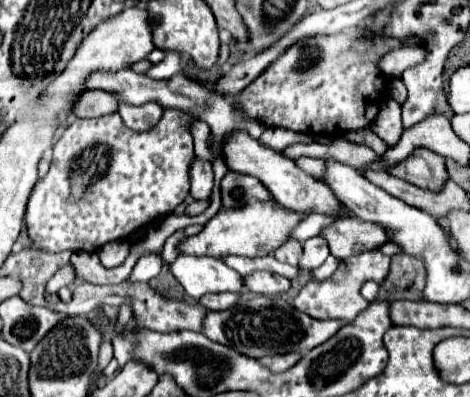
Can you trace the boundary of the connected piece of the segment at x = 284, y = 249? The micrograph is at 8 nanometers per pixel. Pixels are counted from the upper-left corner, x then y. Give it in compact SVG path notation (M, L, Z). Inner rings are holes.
M291 239L287 241L287 245L281 245L277 251L275 251L275 257L279 261L285 261L289 265L297 265L299 263L299 257L301 257L301 243L297 239Z

